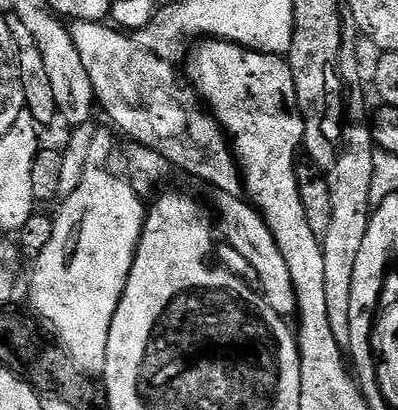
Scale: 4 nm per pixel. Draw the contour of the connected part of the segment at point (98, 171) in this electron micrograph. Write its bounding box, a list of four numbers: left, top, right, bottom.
[30,127,148,375]

